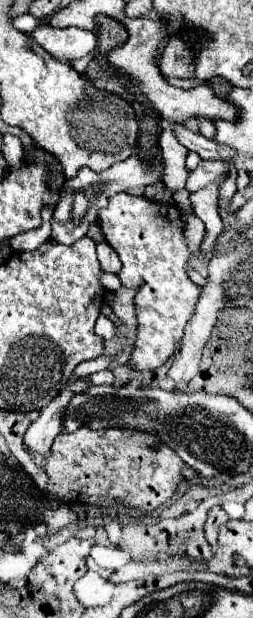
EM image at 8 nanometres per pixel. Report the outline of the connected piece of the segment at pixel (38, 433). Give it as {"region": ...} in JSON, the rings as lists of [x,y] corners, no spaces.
{"region":[[[78,379],[68,389],[64,389],[54,401],[50,401],[44,409],[40,409],[40,417],[34,423],[30,423],[30,427],[24,433],[24,445],[32,453],[36,453],[40,457],[48,455],[48,449],[50,449],[52,441],[56,439],[56,435],[60,433],[60,427],[62,427],[64,407],[68,405],[68,401],[72,399],[74,393],[80,393],[88,387],[90,387],[88,379]]]}

